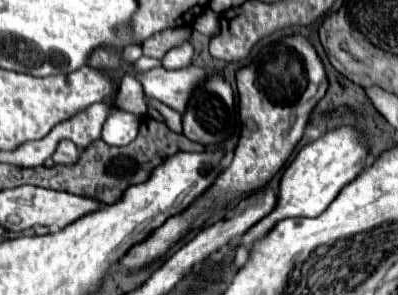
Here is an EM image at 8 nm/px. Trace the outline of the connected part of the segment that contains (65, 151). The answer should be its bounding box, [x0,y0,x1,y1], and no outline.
[53,141,79,165]

